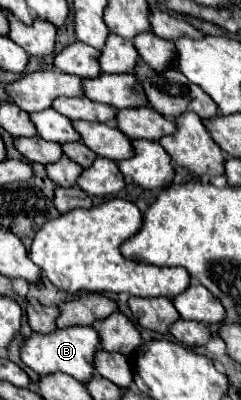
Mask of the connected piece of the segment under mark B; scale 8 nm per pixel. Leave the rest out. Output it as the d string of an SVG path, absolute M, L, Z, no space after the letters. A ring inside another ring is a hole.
M72 326L64 330L56 330L52 334L34 334L24 346L22 346L22 362L30 366L40 376L48 376L54 372L64 372L74 376L80 382L88 382L96 376L96 366L92 366L92 358L96 358L100 350L100 338L94 328L90 326Z

